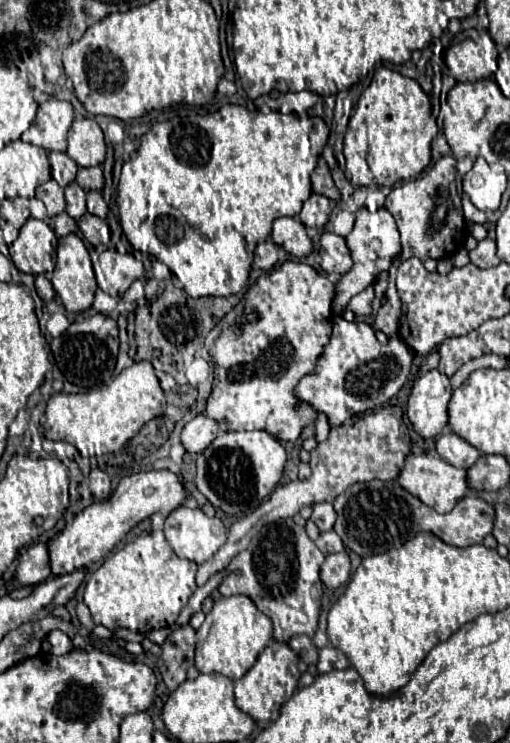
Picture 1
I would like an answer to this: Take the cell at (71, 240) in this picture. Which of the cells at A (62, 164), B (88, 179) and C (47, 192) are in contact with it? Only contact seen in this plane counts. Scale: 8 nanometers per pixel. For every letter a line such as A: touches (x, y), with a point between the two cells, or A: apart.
A: apart
B: apart
C: apart

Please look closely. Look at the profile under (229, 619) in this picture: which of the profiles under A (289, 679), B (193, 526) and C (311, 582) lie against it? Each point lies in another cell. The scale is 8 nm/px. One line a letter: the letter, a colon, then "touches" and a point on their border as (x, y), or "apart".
A: touches (255, 661)
B: apart
C: touches (255, 605)

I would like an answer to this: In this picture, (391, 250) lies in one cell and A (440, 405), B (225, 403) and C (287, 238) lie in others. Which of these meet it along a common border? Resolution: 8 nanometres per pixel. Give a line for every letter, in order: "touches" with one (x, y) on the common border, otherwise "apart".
A: apart
B: touches (333, 298)
C: apart

